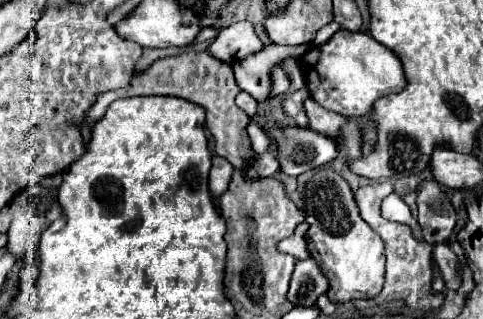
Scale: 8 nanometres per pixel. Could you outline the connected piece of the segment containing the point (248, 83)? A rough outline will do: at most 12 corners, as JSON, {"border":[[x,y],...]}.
{"border":[[265,45],[233,65],[237,85],[269,101],[271,69],[305,45]]}

